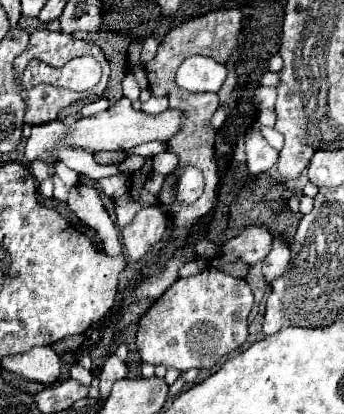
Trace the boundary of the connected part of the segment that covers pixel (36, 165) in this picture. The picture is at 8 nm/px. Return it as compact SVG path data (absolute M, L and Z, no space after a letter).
M36 159L30 163L30 171L32 175L38 179L38 181L44 181L48 177L52 177L56 173L56 163L54 161L42 161L42 159Z

